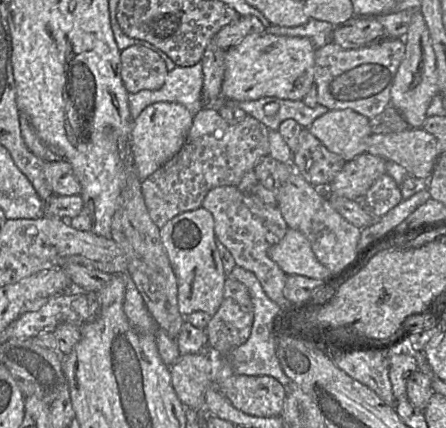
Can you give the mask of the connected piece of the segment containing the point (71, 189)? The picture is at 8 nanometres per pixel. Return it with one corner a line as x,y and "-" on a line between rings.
66,160
46,161
43,171
54,194
69,196
81,193
81,185

